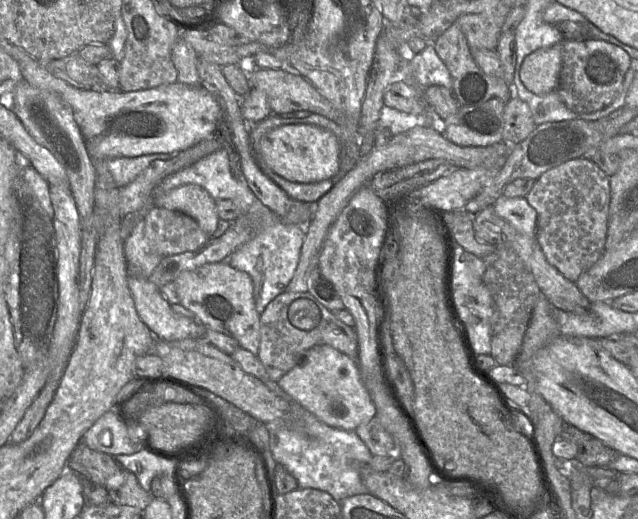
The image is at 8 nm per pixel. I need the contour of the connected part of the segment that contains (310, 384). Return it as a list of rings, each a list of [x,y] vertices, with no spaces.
[[[317,345],[309,349],[299,364],[280,378],[278,385],[319,420],[337,429],[355,431],[359,425],[375,417],[375,405],[365,388],[357,360],[329,345]]]

